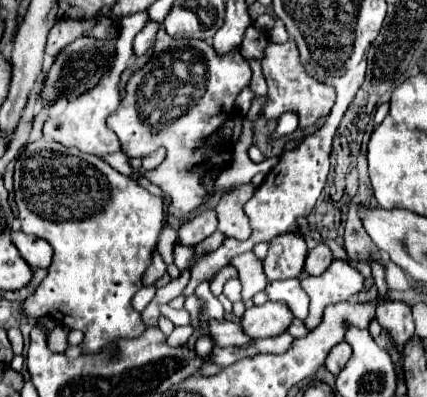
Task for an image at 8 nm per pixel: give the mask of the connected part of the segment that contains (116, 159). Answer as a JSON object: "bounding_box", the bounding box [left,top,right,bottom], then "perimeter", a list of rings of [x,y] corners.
{"bounding_box":[103,151,135,179],"perimeter":[[[115,151],[115,153],[107,155],[107,157],[103,155],[103,159],[105,159],[105,163],[113,165],[117,171],[121,171],[121,173],[129,175],[131,179],[135,179],[135,169],[129,165],[129,161],[127,161],[127,155],[125,155],[125,153],[121,153],[121,151]]]}

